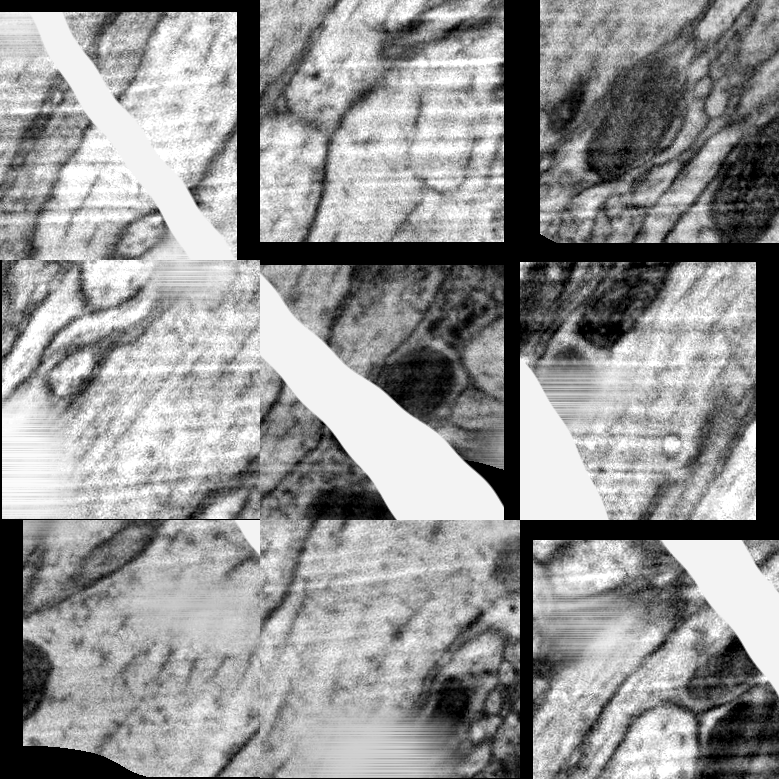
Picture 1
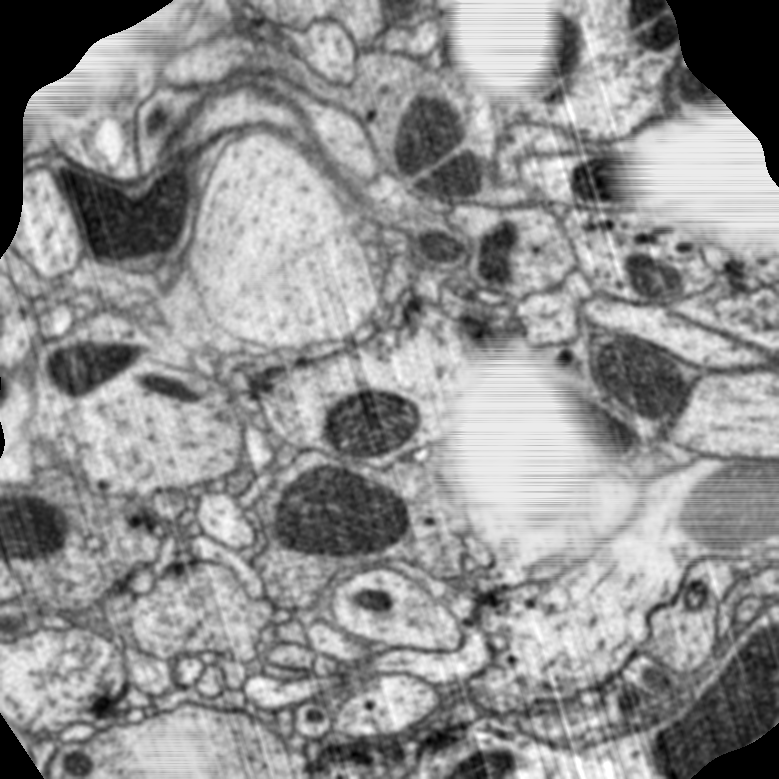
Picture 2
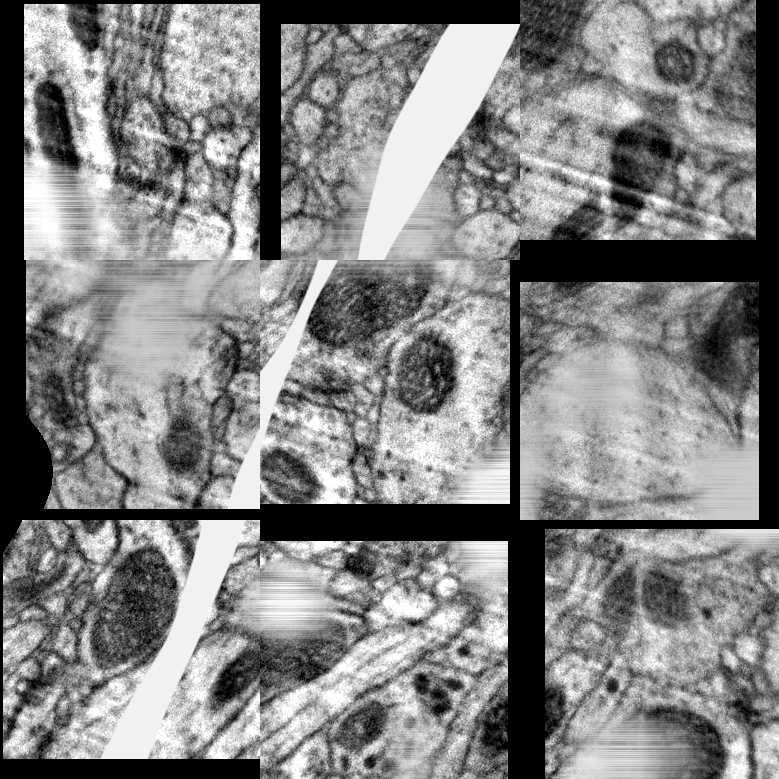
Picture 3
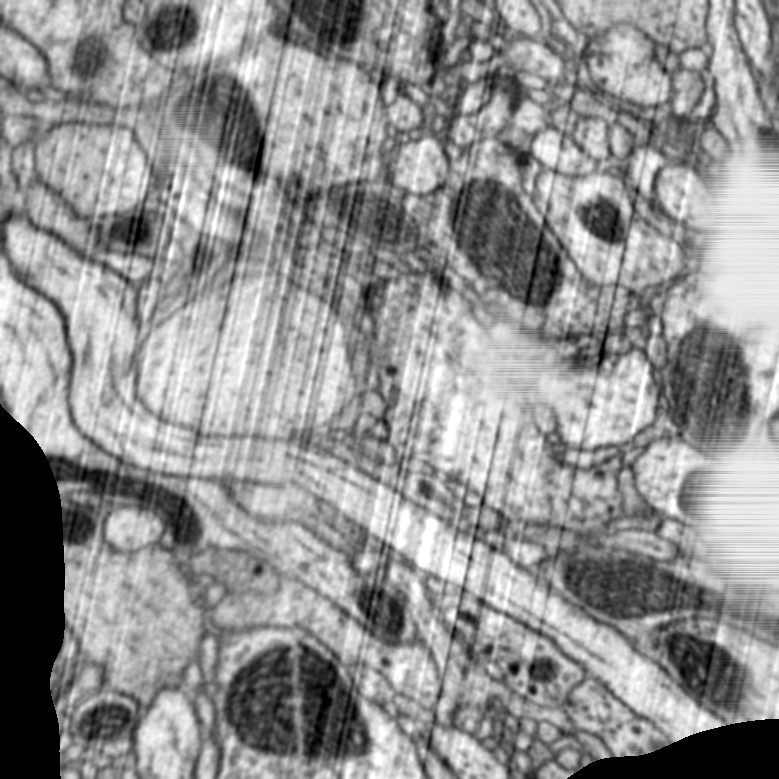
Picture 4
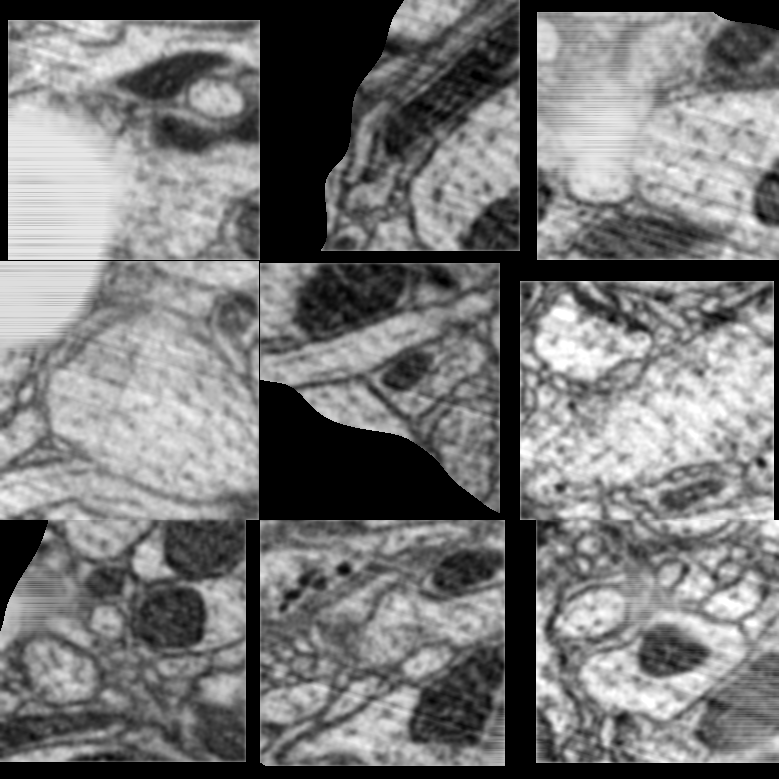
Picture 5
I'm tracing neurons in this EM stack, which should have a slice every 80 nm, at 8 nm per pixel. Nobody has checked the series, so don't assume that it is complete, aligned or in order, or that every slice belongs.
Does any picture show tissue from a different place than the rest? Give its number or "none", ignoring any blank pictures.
1

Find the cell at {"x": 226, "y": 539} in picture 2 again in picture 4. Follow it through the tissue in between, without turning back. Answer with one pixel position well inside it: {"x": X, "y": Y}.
{"x": 421, "y": 167}

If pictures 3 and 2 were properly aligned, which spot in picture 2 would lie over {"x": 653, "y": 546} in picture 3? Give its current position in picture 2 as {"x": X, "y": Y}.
{"x": 387, "y": 177}

